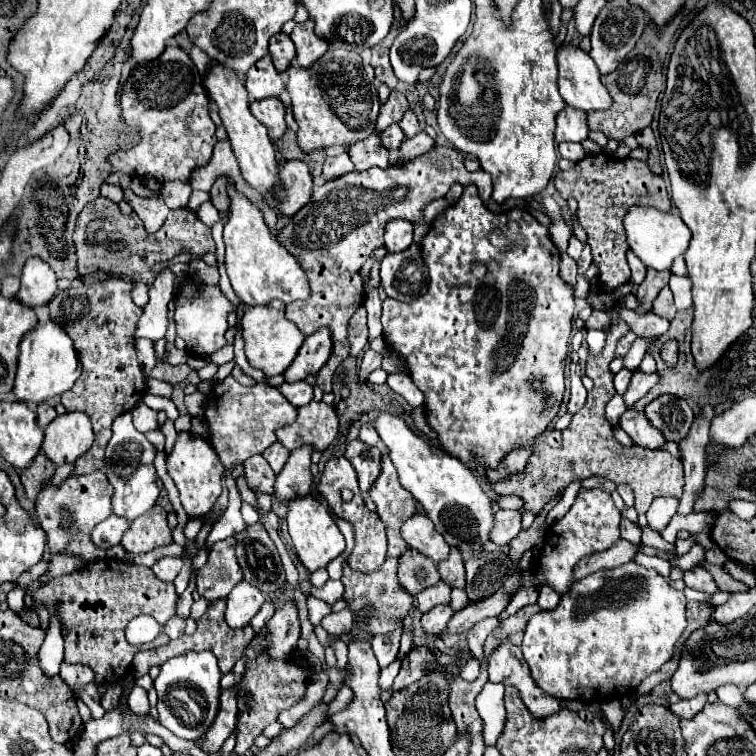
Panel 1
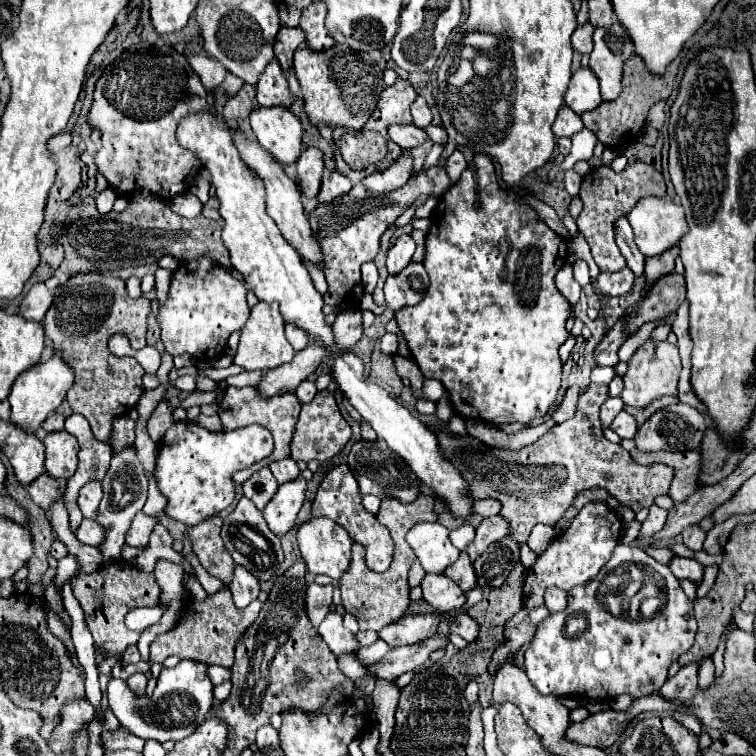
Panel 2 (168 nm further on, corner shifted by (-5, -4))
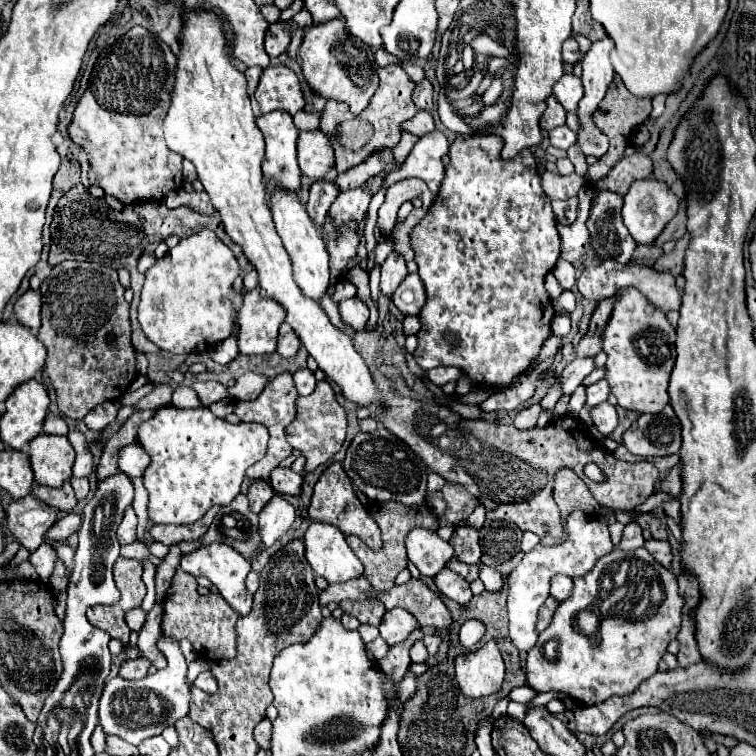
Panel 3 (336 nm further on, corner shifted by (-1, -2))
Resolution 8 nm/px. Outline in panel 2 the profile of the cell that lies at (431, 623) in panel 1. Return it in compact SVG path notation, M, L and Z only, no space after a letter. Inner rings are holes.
M403 614L397 622L391 622L379 632L379 638L385 640L391 648L417 644L421 640L427 640L437 632L439 616L417 616L417 614Z

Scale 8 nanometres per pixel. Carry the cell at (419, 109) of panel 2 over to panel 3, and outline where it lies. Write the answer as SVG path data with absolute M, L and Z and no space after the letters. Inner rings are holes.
M421 80L413 92L413 102L419 110L433 110L433 86L429 80Z

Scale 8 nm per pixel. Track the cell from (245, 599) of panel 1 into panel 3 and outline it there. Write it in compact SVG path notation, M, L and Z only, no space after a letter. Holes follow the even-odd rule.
M209 544L209 546L201 546L197 548L195 552L187 554L181 558L181 564L179 564L185 572L193 574L193 576L207 576L219 590L219 594L227 600L227 604L231 608L235 608L241 616L249 614L251 610L251 602L253 602L253 596L249 594L247 586L245 586L245 578L247 574L251 572L251 564L241 556L237 554L231 546L227 544Z

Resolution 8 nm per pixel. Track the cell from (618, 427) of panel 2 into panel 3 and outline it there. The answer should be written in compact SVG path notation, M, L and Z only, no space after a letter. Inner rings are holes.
M603 402L599 404L593 412L593 424L597 426L597 430L603 434L603 436L609 436L617 424L619 424L619 418L617 418L617 412L615 412L615 406L611 406L609 402Z

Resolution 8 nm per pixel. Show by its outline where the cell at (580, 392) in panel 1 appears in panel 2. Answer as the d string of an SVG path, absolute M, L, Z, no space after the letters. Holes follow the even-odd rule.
M569 388L563 402L551 412L551 420L553 422L565 422L575 414L577 408L577 400L579 400L579 388Z

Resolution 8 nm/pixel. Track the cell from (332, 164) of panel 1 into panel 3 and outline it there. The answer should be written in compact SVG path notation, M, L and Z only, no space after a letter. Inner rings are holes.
M315 180L309 188L309 200L307 200L307 214L311 216L311 220L317 226L323 226L323 220L327 216L329 206L335 202L335 198L339 196L337 186L333 186L333 180Z

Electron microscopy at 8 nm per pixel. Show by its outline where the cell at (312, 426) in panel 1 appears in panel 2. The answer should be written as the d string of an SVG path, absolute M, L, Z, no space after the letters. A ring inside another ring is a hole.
M321 390L309 404L301 404L301 414L291 440L291 458L297 462L299 460L325 462L335 454L339 454L343 446L349 442L349 438L351 438L351 426L341 416L333 394L329 390Z

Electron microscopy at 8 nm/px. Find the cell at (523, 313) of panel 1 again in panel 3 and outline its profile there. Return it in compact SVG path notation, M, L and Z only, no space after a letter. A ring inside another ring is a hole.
M471 136L471 138L457 138L451 148L449 148L449 166L445 168L445 178L441 182L439 194L433 200L433 206L429 208L427 216L415 226L415 230L411 232L411 246L415 250L415 262L419 266L419 276L425 284L425 306L419 312L419 320L421 320L421 330L417 332L419 338L419 346L415 350L415 362L427 370L427 368L439 368L439 366L453 366L459 368L465 376L469 376L475 386L479 388L497 388L497 386L509 386L513 380L517 380L519 376L523 376L531 364L537 360L537 356L541 354L541 346L553 336L553 328L551 328L551 320L555 316L551 298L543 286L545 274L553 270L553 266L559 260L559 252L561 252L561 238L557 234L555 228L555 218L553 218L553 210L551 210L551 202L547 198L547 194L543 192L541 186L541 176L537 174L537 162L533 158L533 154L529 150L519 152L513 160L503 160L501 158L501 148L503 148L503 140L499 136ZM449 330L451 334L457 336L455 342L445 340L443 332Z

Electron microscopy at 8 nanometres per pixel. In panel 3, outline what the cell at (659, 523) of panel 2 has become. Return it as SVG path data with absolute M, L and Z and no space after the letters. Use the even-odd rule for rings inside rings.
M631 522L625 526L623 530L623 538L619 542L619 550L635 550L635 548L641 548L645 544L645 538L643 538L643 528L637 524L637 522Z

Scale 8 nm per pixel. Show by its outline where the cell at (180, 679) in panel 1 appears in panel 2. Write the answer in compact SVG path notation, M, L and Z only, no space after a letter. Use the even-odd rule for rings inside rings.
M181 660L175 668L163 668L155 692L151 696L147 694L133 694L125 680L111 678L107 686L107 698L109 708L119 720L119 726L127 732L143 738L143 740L183 740L185 736L193 734L195 728L201 724L201 718L205 718L205 712L209 712L213 704L213 684L205 674L205 664L197 664L193 660Z

